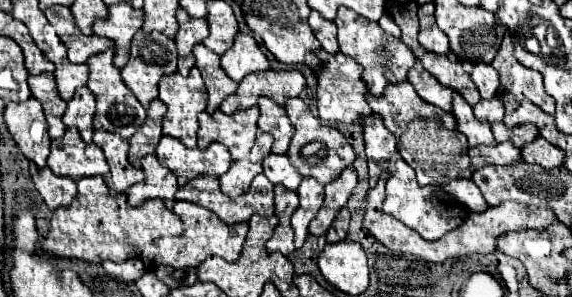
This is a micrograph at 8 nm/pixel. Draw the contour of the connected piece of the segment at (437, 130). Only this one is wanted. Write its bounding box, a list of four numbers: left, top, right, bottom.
[367,82,475,186]

